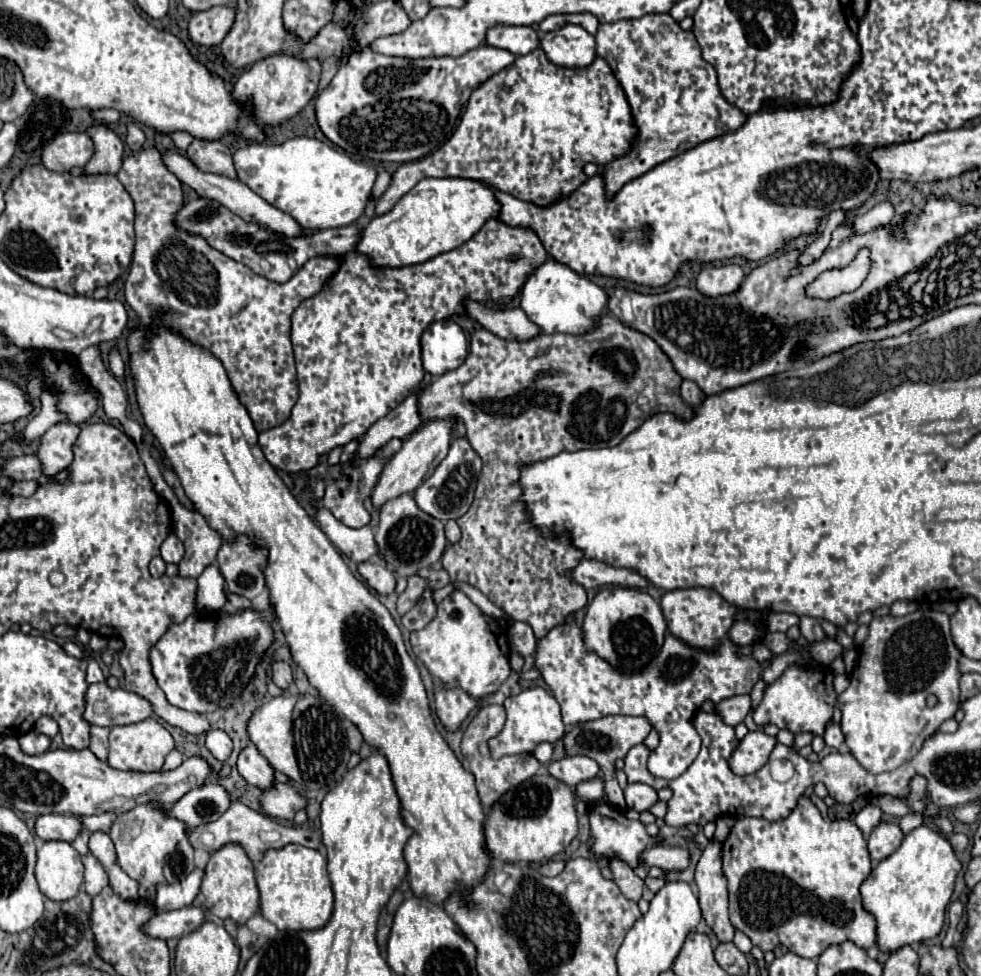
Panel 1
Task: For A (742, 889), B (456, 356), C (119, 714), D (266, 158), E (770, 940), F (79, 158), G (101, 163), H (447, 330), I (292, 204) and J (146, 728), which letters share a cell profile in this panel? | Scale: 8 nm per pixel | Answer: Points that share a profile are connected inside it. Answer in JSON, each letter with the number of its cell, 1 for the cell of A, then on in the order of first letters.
{"A":1,"B":2,"C":3,"D":4,"E":1,"F":5,"G":6,"H":2,"I":4,"J":7}

